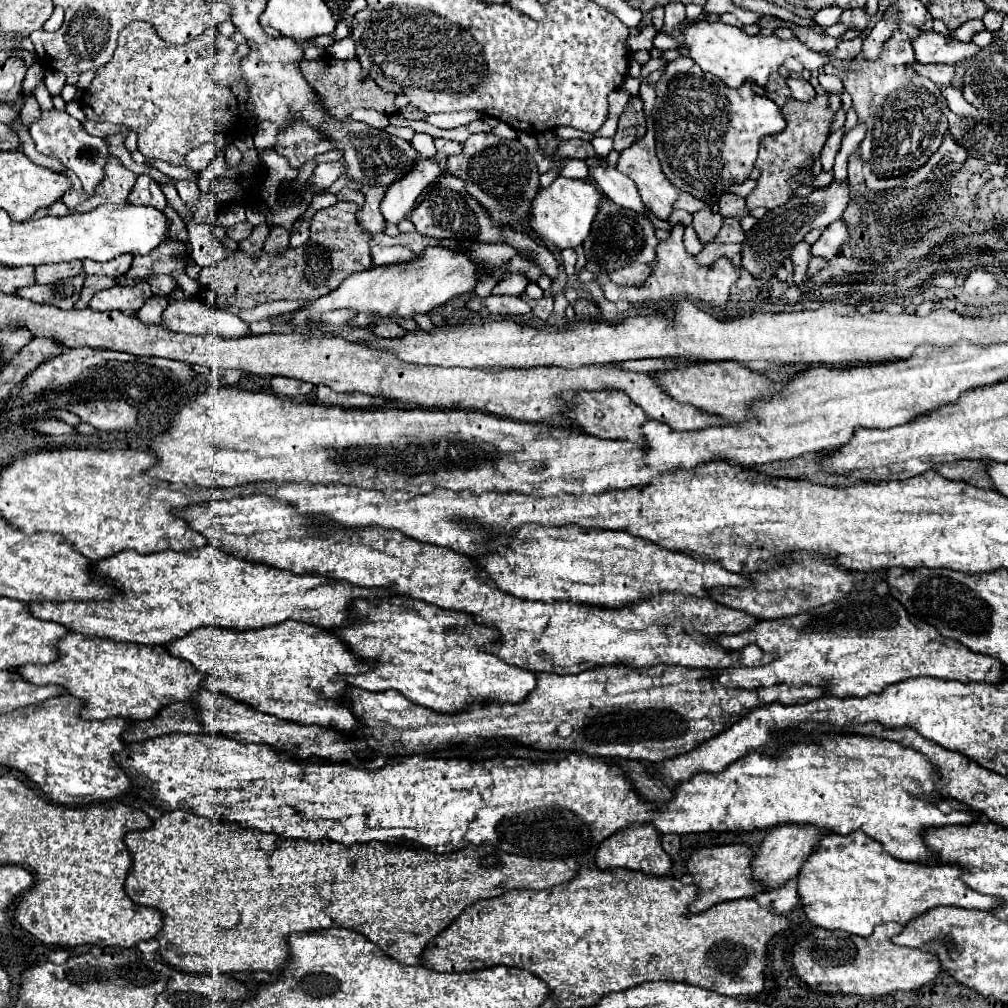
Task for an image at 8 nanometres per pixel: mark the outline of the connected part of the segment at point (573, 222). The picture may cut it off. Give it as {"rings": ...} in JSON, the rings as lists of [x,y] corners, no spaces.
{"rings":[[[557,177],[549,189],[539,189],[531,213],[531,229],[539,235],[543,245],[553,245],[555,249],[575,249],[587,239],[591,225],[599,213],[603,195],[601,191],[587,181]]]}

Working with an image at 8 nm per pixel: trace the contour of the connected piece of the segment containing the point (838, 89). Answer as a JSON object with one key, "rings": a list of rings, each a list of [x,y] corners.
{"rings":[[[819,75],[819,83],[821,83],[821,87],[823,87],[827,93],[833,93],[833,95],[841,95],[841,93],[843,93],[841,79],[835,77],[835,75]]]}

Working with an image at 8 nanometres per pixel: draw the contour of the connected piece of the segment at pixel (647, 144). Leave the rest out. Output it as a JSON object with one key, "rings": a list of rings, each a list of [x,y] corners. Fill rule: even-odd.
{"rings":[[[650,117],[647,119],[647,128],[643,139],[635,141],[629,149],[625,149],[621,153],[621,157],[617,161],[617,171],[621,171],[623,175],[631,177],[637,183],[637,189],[639,189],[639,195],[641,195],[643,203],[653,215],[657,215],[659,219],[669,219],[669,215],[673,213],[673,205],[679,197],[679,189],[675,189],[675,185],[671,185],[661,171],[661,165],[659,165],[659,159],[656,155],[654,121]]]}

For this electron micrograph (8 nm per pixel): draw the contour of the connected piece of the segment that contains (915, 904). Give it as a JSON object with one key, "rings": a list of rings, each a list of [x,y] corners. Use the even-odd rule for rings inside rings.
{"rings":[[[825,833],[815,853],[807,859],[807,863],[801,867],[797,891],[801,897],[801,903],[805,907],[807,917],[823,927],[823,929],[841,929],[851,935],[869,937],[873,929],[887,921],[899,921],[909,923],[911,919],[927,913],[933,907],[939,905],[951,905],[951,907],[963,907],[963,909],[985,909],[993,911],[1003,905],[1001,897],[993,895],[981,895],[967,887],[961,879],[959,865],[915,865],[905,863],[895,857],[891,857],[875,839],[867,837],[865,833],[851,833],[847,837]]]}

